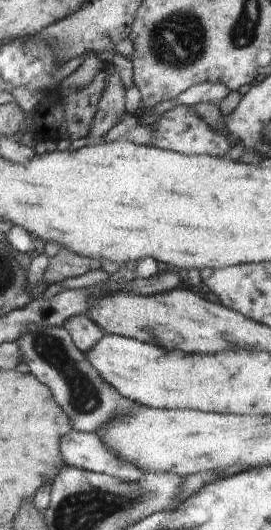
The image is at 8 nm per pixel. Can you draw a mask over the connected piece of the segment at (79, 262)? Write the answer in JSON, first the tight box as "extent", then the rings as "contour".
{"extent":[45,248,102,284],"contour":[[[60,248],[54,257],[49,259],[49,266],[45,270],[45,282],[54,284],[68,277],[84,275],[88,271],[100,268],[102,260],[81,256],[66,248]]]}

